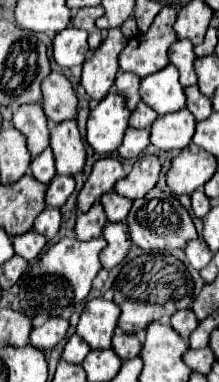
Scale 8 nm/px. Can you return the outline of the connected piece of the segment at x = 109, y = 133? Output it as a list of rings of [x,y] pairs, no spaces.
[[[110,91],[88,115],[86,123],[88,145],[100,155],[114,153],[120,147],[122,137],[128,129],[128,119],[130,111],[126,107],[124,97],[116,91]]]

